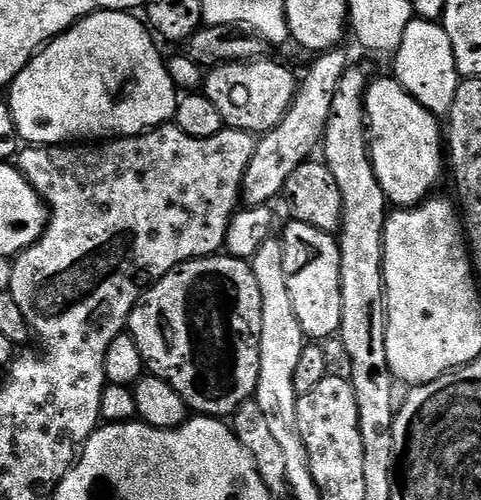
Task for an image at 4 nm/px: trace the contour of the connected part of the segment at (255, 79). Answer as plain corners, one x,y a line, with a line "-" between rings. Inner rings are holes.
269,57
256,58
252,62
223,62
205,75
204,92
216,109
223,123
231,130
261,136
274,130
284,120
294,103
296,74
278,62
269,62

